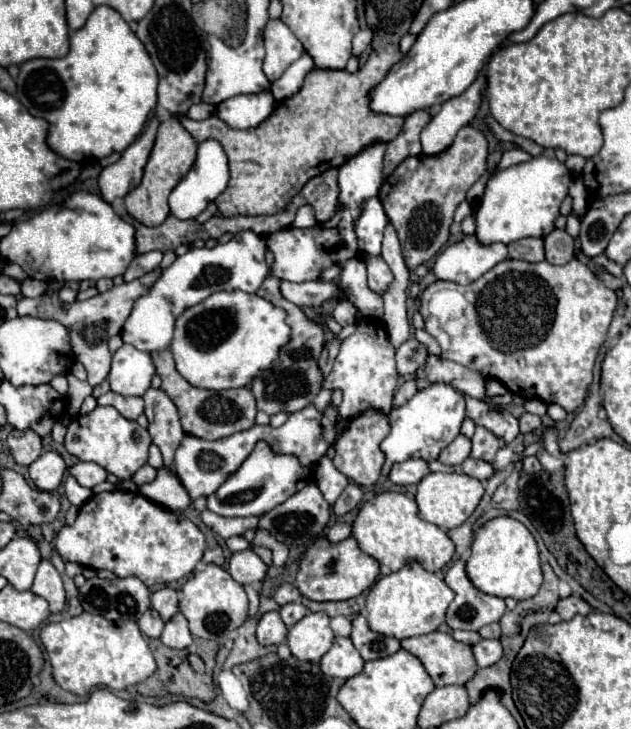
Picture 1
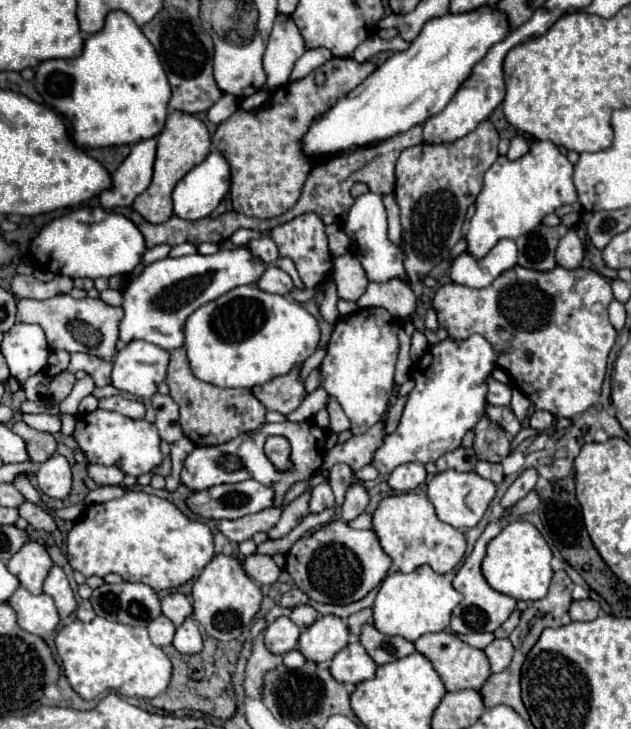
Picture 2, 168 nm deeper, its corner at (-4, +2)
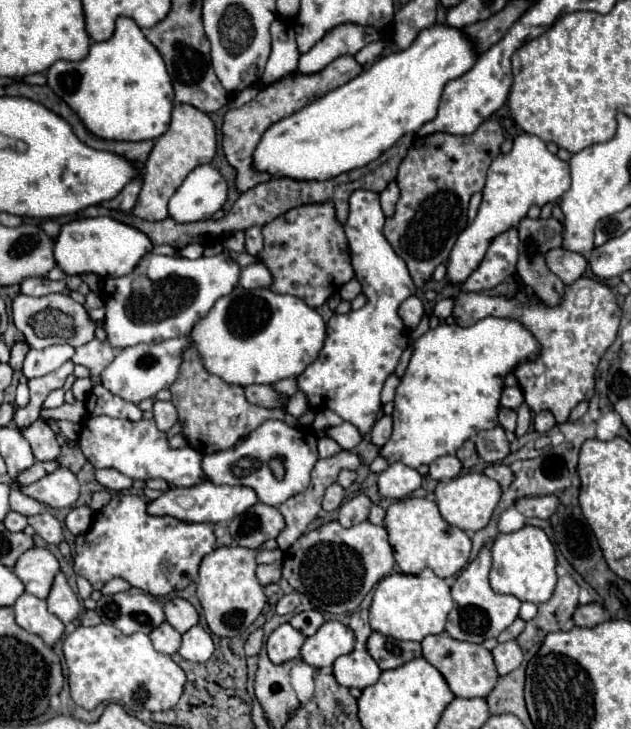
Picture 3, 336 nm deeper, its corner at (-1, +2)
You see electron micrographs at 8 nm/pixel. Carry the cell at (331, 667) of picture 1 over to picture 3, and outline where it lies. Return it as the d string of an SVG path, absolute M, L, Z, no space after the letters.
M354 649L350 655L342 655L334 661L334 677L344 687L364 689L378 681L380 669L366 649Z

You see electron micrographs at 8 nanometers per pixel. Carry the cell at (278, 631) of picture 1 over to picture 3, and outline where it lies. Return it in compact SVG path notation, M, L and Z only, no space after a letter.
M290 623L280 625L266 641L266 651L272 663L284 663L300 657L300 647L304 643L304 635L294 629Z

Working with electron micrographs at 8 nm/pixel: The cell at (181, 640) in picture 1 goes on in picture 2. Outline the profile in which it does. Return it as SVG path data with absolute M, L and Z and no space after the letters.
M191 617L183 625L177 627L173 645L175 645L175 649L179 653L185 653L185 655L195 655L195 653L199 653L203 649L201 631L199 631L199 627L195 625L195 621Z

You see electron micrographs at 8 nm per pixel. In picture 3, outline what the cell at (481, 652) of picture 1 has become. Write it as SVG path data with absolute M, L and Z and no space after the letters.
M516 641L498 643L492 649L492 655L494 655L494 665L496 665L498 675L506 675L506 673L514 671L522 663L522 651L520 651Z

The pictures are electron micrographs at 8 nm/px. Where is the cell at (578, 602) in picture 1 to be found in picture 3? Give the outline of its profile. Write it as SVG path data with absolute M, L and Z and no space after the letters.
M588 603L588 605L578 605L574 611L574 623L578 627L594 627L602 621L606 621L606 611L600 603Z

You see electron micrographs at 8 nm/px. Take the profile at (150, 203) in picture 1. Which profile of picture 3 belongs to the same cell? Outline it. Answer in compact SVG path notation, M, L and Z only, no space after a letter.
M176 105L172 109L172 121L168 131L156 139L148 161L144 163L144 183L140 197L132 213L146 221L162 221L168 217L168 199L184 181L184 177L196 167L210 163L216 155L216 129L212 119L190 105Z

